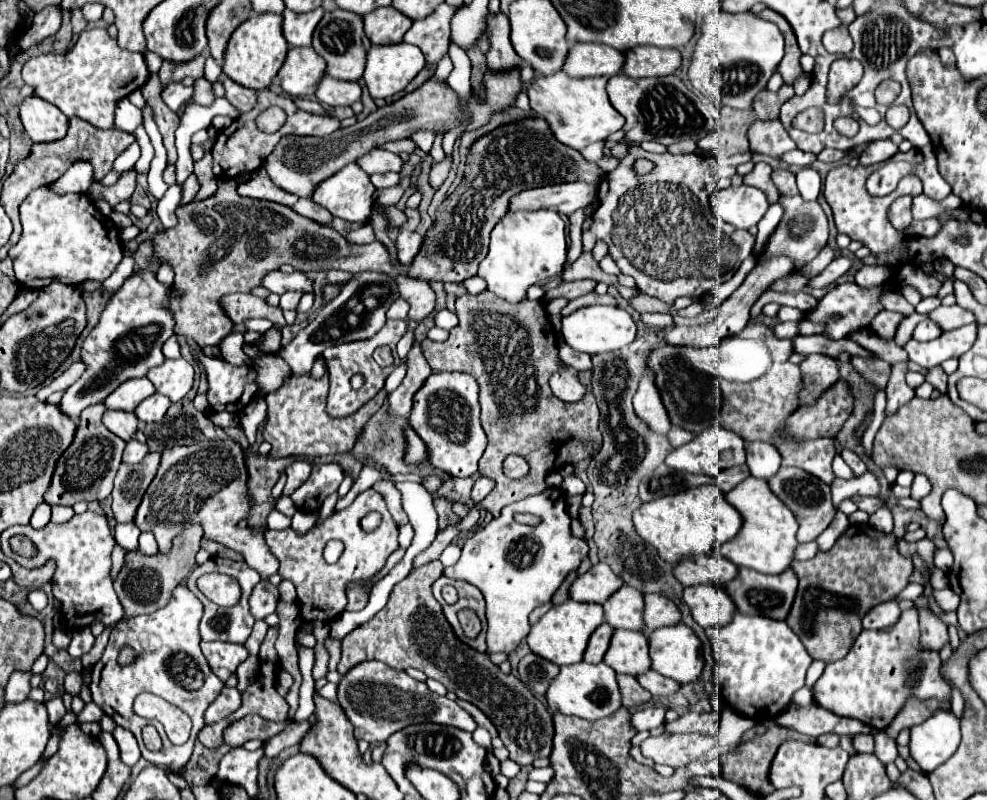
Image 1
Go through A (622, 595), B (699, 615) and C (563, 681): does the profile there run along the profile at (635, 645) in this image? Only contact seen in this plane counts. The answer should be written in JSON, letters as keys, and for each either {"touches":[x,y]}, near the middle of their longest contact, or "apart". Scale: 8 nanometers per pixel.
{"A":{"touches":[629,629]},"B":"apart","C":{"touches":[609,666]}}

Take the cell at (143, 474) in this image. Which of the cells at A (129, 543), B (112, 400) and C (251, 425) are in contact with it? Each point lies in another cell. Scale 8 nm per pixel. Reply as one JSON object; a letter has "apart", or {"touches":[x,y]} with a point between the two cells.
{"A":{"touches":[125,523]},"B":"apart","C":"apart"}

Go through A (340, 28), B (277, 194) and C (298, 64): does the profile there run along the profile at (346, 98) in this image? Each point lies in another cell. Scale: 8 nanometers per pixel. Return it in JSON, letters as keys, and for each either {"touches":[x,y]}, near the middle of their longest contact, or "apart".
{"A":{"touches":[341,79]},"B":"apart","C":{"touches":[318,84]}}

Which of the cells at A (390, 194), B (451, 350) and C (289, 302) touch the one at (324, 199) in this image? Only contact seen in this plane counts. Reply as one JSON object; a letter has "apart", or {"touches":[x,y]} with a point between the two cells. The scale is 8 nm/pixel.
{"A":{"touches":[374,196]},"B":"apart","C":"apart"}

